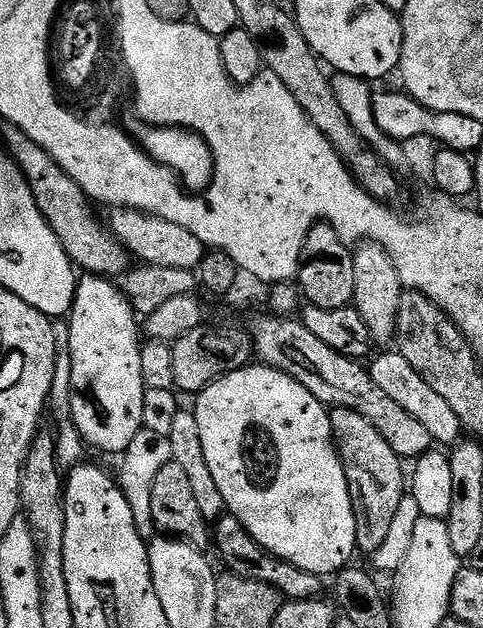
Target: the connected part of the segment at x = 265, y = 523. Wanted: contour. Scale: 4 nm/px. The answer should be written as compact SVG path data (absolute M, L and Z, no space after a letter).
M250 363L243 369L237 369L234 373L228 373L226 377L220 377L215 383L211 383L202 393L196 394L195 412L199 419L199 439L203 439L203 455L207 455L207 463L211 466L211 475L215 479L215 484L219 486L219 492L223 495L223 503L226 510L271 555L275 555L281 561L291 563L303 571L311 571L319 575L322 579L330 575L336 575L350 564L349 561L357 549L357 528L355 527L355 511L351 503L351 495L347 487L347 475L343 471L341 455L337 452L337 447L333 443L333 432L331 431L330 410L303 383L295 383L291 375L283 375L283 371L275 371L271 367L260 363Z

